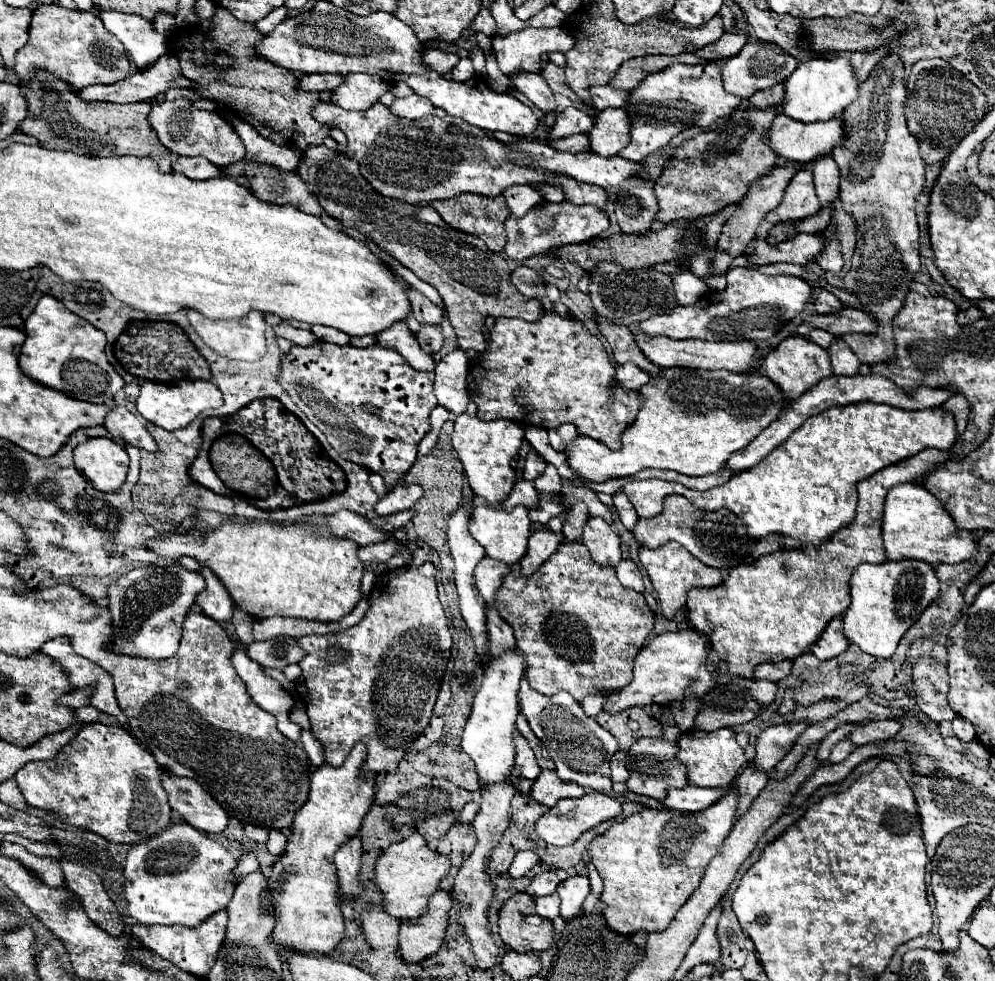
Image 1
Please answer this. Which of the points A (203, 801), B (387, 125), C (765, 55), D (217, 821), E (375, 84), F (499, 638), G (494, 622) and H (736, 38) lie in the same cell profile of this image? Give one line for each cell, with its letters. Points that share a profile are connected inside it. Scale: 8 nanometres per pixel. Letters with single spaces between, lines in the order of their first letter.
A D
B
C
E
F G
H

